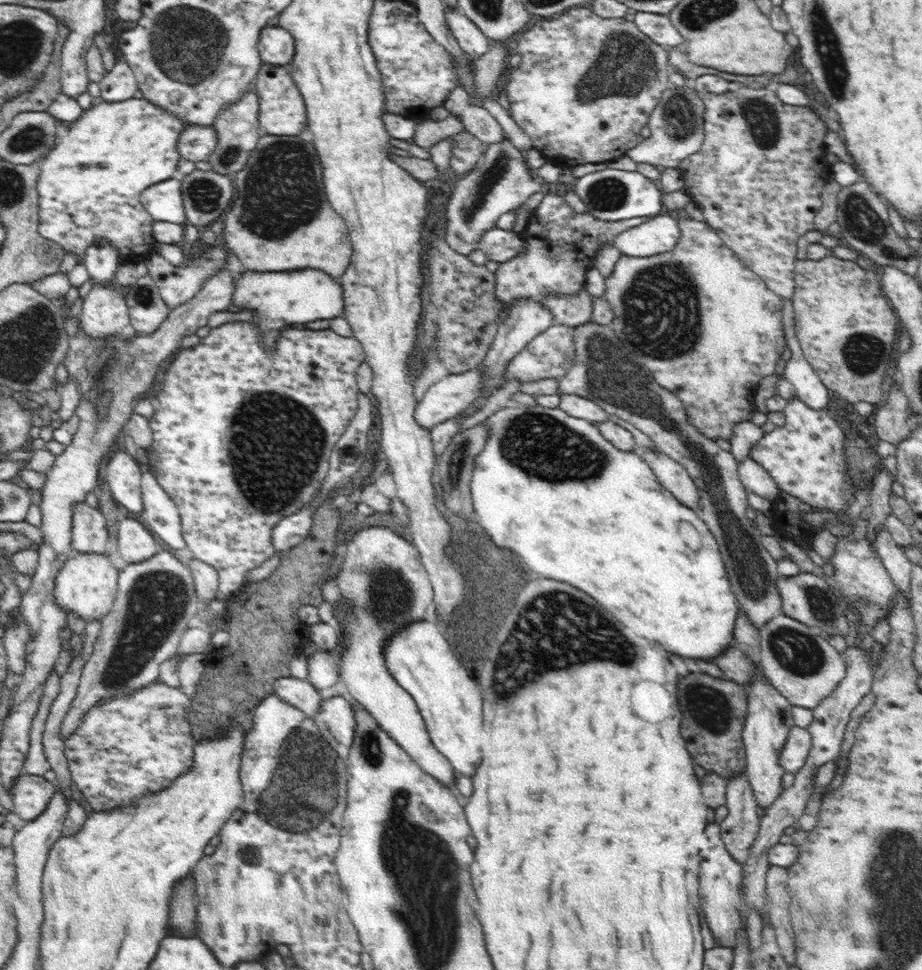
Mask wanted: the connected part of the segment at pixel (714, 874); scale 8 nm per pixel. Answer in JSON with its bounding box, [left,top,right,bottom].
[698,823,743,949]

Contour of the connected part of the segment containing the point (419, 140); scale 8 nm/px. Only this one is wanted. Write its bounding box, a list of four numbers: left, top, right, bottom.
[412,115,465,149]

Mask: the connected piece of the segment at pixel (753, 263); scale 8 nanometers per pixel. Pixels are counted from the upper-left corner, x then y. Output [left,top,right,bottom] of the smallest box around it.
[678,85,830,300]

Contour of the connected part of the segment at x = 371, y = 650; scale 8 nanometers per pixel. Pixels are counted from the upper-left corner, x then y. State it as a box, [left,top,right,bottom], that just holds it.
[334,526,463,801]

